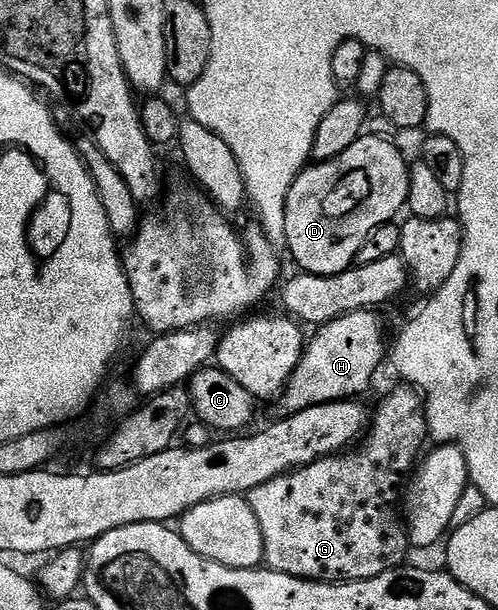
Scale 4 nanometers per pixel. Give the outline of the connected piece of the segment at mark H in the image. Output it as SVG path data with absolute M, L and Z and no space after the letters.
M358 310L326 322L312 333L315 334L312 338L310 335L309 341L303 347L301 360L277 402L284 415L363 396L359 394L370 388L383 357L386 354L388 357L389 354L387 334L383 331L383 322L377 315L375 310Z

